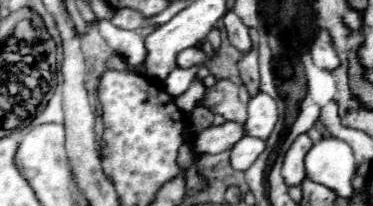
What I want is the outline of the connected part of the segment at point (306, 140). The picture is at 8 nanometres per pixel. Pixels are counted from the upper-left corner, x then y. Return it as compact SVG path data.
M300 135L292 147L288 149L284 157L284 167L282 167L282 177L284 181L294 187L300 185L306 179L306 167L304 167L304 157L312 147L312 139L308 135Z

